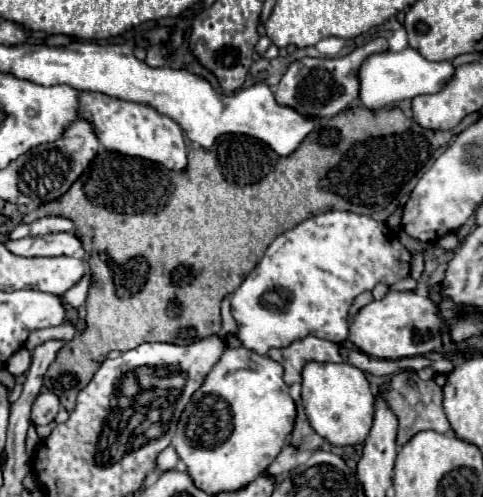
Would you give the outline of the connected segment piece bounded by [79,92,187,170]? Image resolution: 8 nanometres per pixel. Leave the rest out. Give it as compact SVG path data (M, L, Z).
M81 92L81 118L93 120L95 134L99 142L127 156L139 156L151 162L159 162L169 170L183 170L187 166L187 148L183 140L183 130L175 120L147 108L147 104L135 104L119 98L111 98L99 92Z

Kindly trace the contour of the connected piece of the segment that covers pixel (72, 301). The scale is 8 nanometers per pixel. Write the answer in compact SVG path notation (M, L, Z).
M85 275L71 290L67 290L61 300L65 304L69 304L73 310L81 310L85 306L85 300L87 300L87 292L89 292L89 285L91 283L91 275Z

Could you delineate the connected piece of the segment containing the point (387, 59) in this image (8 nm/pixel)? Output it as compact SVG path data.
M405 48L401 52L379 52L371 54L359 68L359 102L369 110L385 108L393 102L415 98L419 94L435 94L439 92L447 80L453 76L451 62L429 62L413 48Z

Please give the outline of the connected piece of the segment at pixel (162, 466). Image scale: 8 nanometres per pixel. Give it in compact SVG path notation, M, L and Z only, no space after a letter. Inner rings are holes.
M169 446L169 448L165 448L165 450L159 454L159 458L157 458L157 472L161 472L161 470L173 470L177 462L179 462L179 456L177 456L175 448Z

